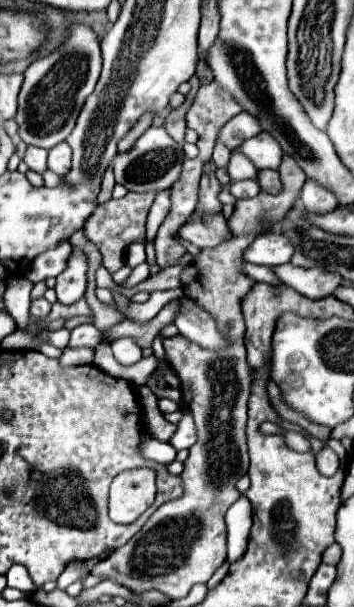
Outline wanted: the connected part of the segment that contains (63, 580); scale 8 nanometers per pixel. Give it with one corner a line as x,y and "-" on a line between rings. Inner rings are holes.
98,558
88,560
88,562
80,562
78,566
66,566
66,570
64,570
64,572
58,576
58,580
56,580
56,588
58,588
58,590
66,590
72,582
82,580
86,574
90,574
90,570
94,568
96,562
98,562

